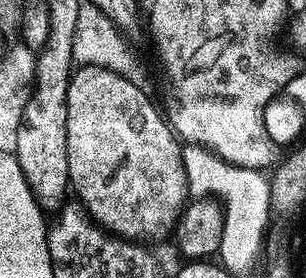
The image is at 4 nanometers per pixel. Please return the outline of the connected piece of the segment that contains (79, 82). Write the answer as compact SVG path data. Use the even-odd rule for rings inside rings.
M88 66L73 71L68 88L68 124L66 125L66 139L68 140L68 176L70 185L77 201L81 202L83 210L106 231L107 234L123 240L146 240L142 238L162 238L166 233L173 231L182 217L182 211L188 202L188 189L186 181L186 165L182 159L183 143L177 134L170 128L163 111L158 110L150 103L150 98L134 82L129 82L125 73L117 69L105 69L101 66Z

